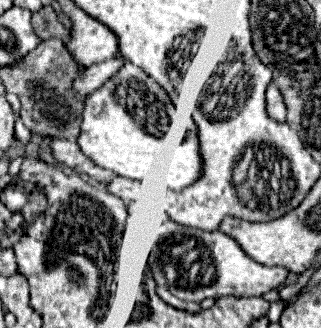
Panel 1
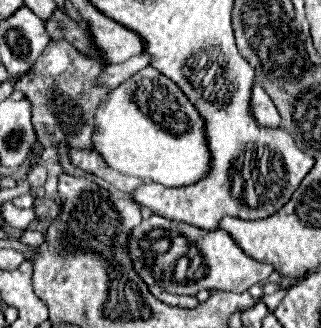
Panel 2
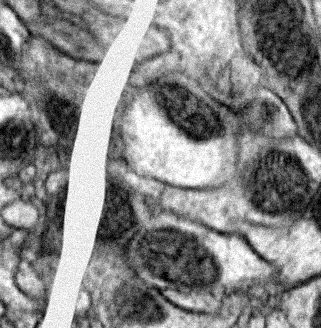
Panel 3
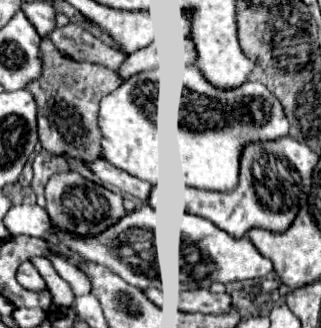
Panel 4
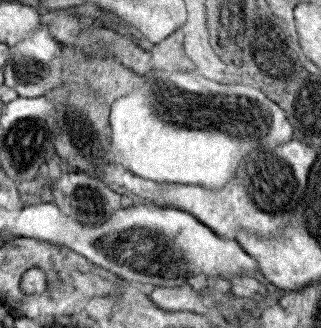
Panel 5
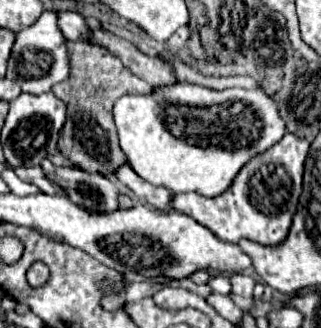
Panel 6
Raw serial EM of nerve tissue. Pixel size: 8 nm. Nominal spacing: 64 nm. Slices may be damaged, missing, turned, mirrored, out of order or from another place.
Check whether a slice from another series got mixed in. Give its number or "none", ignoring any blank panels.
none

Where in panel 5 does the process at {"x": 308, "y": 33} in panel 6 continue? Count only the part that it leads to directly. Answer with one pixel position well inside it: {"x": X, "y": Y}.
{"x": 319, "y": 27}

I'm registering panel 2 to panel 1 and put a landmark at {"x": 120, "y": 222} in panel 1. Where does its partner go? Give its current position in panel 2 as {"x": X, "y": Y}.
{"x": 134, "y": 231}

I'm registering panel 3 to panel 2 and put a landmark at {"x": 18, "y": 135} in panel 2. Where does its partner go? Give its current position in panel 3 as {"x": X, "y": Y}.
{"x": 12, "y": 134}

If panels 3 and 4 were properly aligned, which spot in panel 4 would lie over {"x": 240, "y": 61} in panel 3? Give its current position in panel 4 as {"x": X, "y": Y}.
{"x": 241, "y": 58}

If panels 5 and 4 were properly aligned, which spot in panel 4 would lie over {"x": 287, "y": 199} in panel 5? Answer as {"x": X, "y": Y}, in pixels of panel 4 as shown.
{"x": 298, "y": 199}

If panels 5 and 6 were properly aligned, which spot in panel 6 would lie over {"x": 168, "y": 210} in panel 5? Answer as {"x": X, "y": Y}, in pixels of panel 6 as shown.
{"x": 170, "y": 214}

